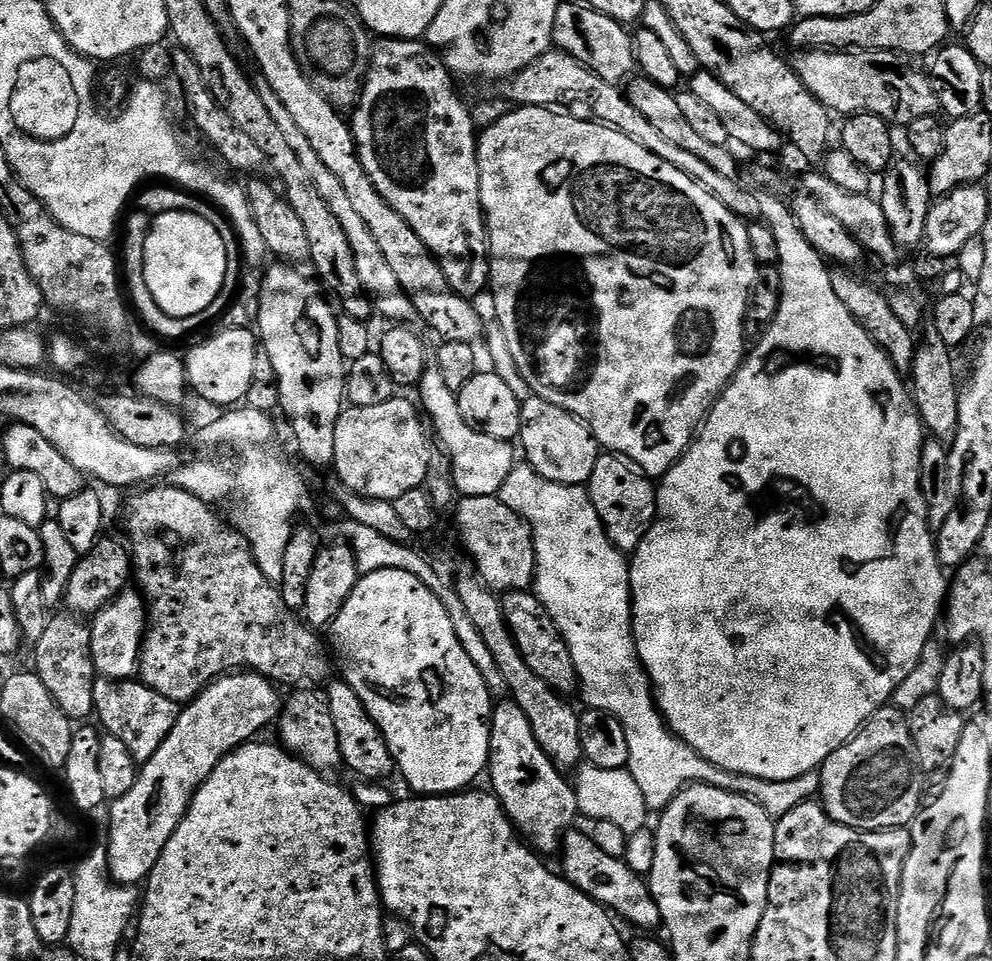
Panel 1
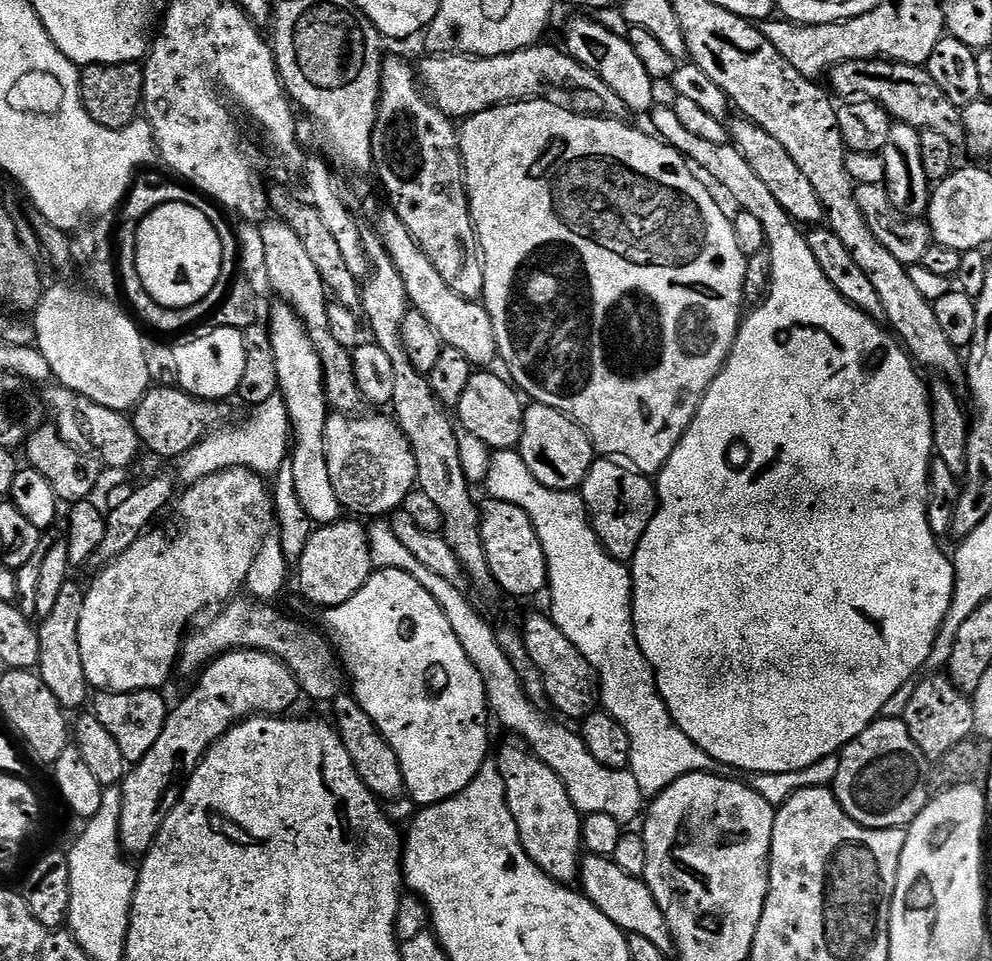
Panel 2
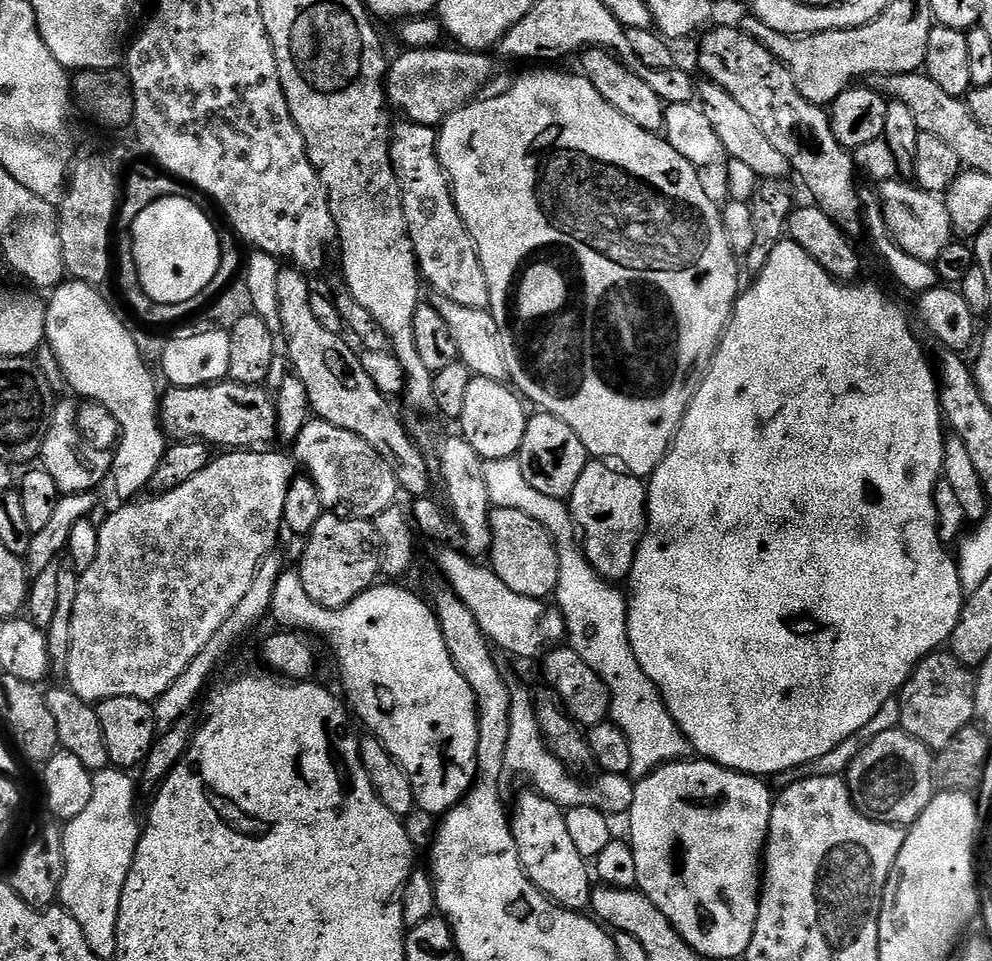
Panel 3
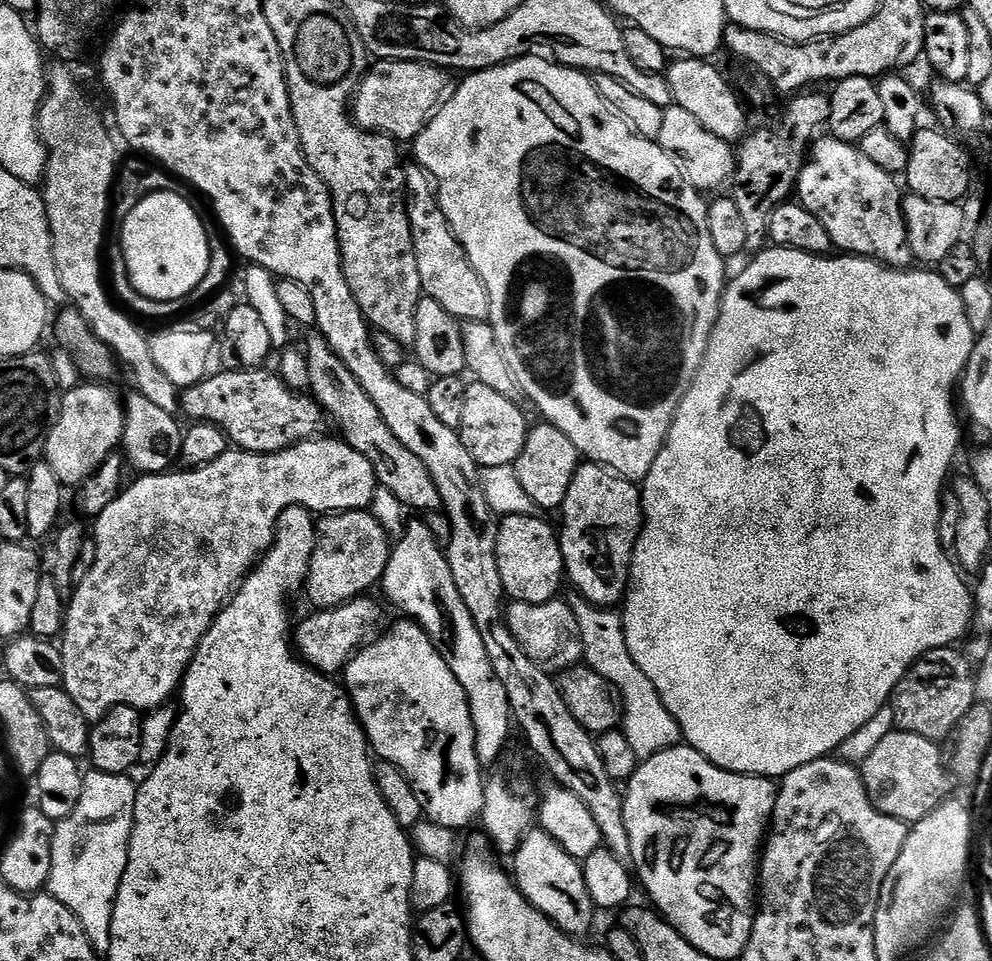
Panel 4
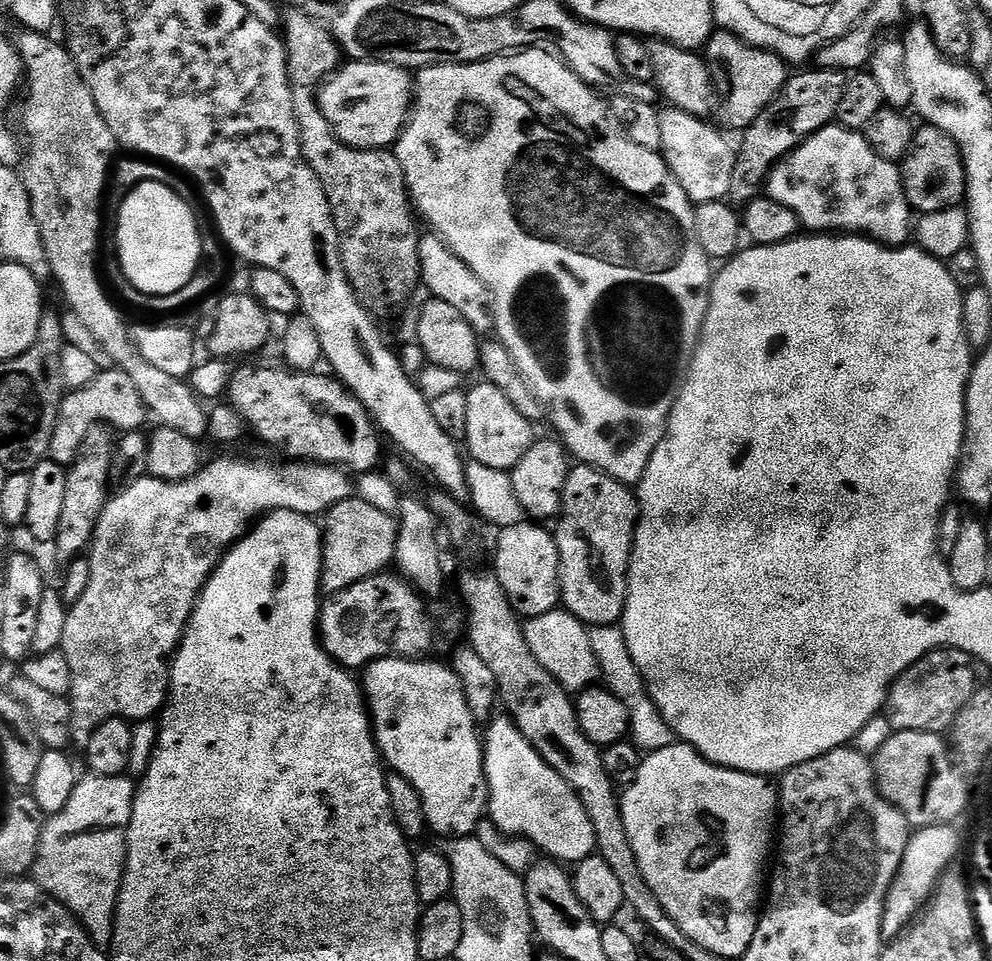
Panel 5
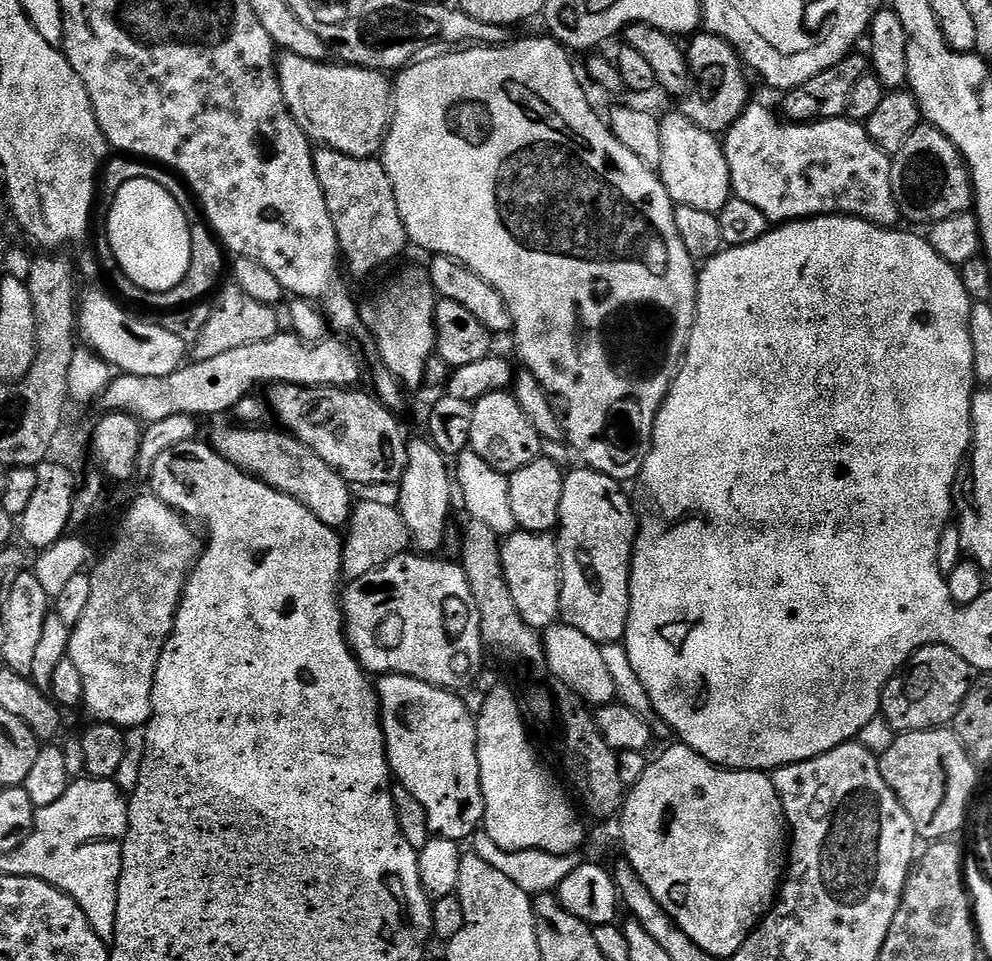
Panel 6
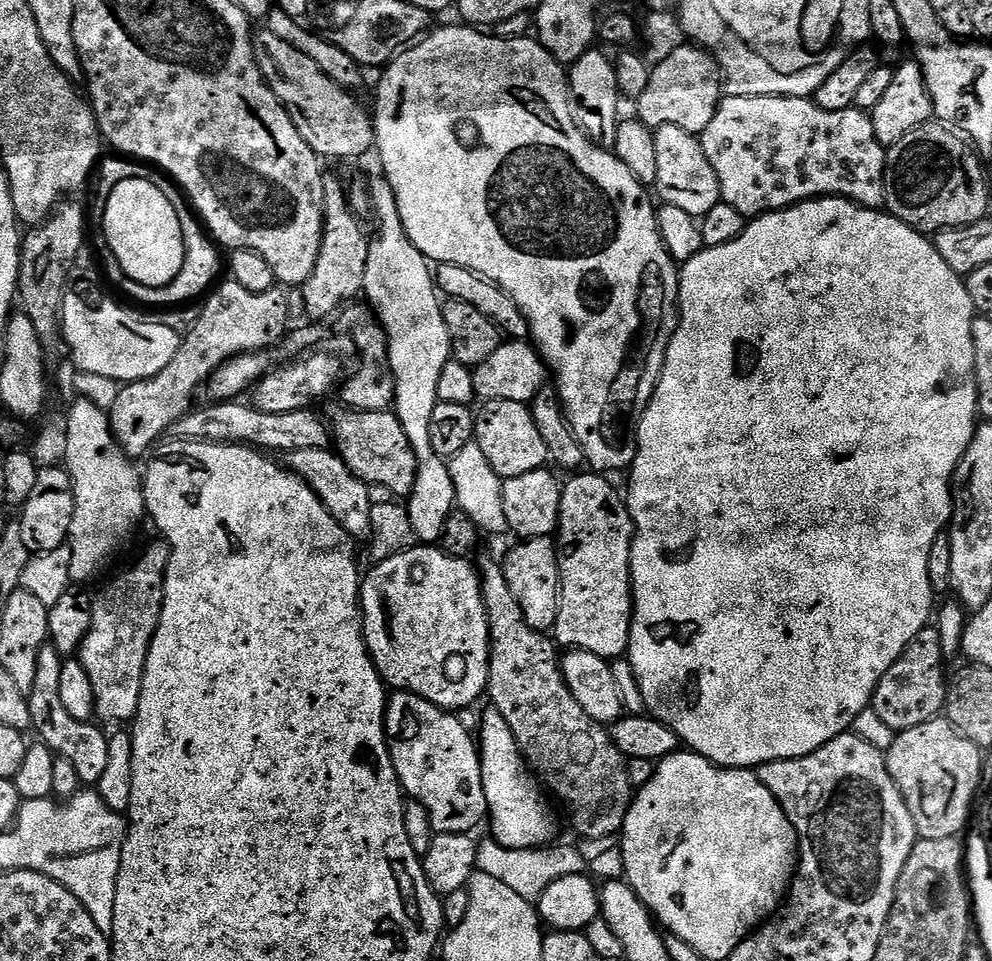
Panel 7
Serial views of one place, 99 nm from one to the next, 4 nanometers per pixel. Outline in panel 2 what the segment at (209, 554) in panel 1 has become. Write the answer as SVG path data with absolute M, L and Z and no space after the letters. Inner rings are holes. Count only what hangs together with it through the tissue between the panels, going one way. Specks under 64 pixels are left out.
M233 599L215 613L216 617L197 636L185 639L178 661L179 671L199 673L225 652L235 652L237 648L253 648L259 652L271 652L284 661L284 665L296 676L301 693L312 700L335 701L346 688L346 673L336 654L336 649L328 642L323 631L311 628L292 616L272 608L271 603L257 602L255 599Z

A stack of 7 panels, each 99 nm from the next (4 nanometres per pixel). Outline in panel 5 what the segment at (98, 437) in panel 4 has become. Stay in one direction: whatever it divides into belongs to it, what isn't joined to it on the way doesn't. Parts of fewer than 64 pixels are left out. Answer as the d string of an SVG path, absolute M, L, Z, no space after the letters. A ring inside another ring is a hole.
M118 367L109 372L97 371L94 382L71 389L60 403L54 434L50 438L48 456L54 462L70 466L76 461L76 455L86 434L90 434L90 430L94 430L96 424L111 424L113 429L125 433L143 429L143 424L149 423L149 420L148 407L142 400L142 394L138 392L138 386L134 386L130 374L126 374Z

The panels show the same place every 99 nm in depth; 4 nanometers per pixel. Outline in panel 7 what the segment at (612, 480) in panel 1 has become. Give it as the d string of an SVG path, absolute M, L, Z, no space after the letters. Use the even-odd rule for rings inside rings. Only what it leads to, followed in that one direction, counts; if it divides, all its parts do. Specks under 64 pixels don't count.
M588 470L576 474L560 494L560 523L558 544L562 549L560 561L560 605L554 629L554 639L561 649L586 650L609 662L623 657L630 642L632 625L632 515L628 501L611 484L609 477Z

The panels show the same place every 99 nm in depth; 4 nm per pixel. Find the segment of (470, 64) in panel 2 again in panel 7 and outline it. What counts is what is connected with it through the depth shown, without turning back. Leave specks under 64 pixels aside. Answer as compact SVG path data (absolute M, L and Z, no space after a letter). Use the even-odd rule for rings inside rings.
M257 31L252 41L256 55L256 64L264 76L270 90L280 99L280 105L287 110L298 134L314 150L317 156L332 160L348 160L351 156L360 156L364 152L363 144L373 139L374 120L355 100L349 89L334 82L306 54L294 50L290 42L282 42L273 32Z

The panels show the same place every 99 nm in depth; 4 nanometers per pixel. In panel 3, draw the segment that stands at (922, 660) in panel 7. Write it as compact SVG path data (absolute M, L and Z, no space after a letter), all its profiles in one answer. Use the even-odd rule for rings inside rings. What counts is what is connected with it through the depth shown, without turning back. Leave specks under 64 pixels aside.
M948 650L931 652L898 693L900 702L900 728L933 753L950 746L958 730L969 727L976 714L976 676Z

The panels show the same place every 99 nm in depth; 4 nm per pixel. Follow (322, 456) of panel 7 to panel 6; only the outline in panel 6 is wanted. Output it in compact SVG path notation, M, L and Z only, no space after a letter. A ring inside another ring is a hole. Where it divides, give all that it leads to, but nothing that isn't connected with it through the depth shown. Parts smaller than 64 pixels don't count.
M229 424L218 425L210 437L211 446L218 455L226 458L226 462L238 466L241 472L255 476L282 494L293 496L302 502L302 506L306 506L306 510L326 522L326 526L337 530L347 529L354 507L354 492L339 472L326 466L326 462L322 462L322 458L318 458L312 448L283 430L267 432L267 427L264 426Z

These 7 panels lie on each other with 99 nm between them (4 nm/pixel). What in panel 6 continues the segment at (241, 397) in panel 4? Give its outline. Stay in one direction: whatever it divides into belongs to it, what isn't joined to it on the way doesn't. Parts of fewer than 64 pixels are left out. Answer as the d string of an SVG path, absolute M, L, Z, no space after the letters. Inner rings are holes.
M274 384L267 389L266 399L273 417L280 419L279 427L283 431L293 435L296 439L301 440L308 448L314 450L314 454L318 454L318 458L322 458L322 462L326 462L326 466L330 466L339 472L349 485L359 486L362 484L399 484L400 479L404 477L404 471L408 465L408 441L409 437L404 436L404 432L400 429L400 424L396 421L397 413L391 408L387 408L380 400L376 399L371 391L360 392L356 388L307 388L306 386L294 386L293 384Z

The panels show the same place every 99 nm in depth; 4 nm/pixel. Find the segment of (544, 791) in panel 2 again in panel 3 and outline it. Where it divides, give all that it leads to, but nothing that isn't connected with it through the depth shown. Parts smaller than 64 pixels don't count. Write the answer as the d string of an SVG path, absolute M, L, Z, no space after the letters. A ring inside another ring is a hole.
M527 790L516 800L516 809L511 809L510 823L512 837L518 846L518 858L522 862L524 872L551 900L570 912L587 909L592 903L594 876L590 871L589 861L578 854L578 846L574 846L574 838L570 838L570 826L566 826L565 809L541 792Z

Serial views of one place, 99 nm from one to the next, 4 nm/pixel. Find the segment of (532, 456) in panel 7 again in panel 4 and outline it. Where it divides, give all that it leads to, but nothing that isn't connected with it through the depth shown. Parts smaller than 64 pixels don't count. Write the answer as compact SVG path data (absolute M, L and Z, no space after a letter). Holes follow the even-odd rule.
M479 382L469 383L462 426L458 431L462 446L470 450L470 458L474 458L481 469L515 465L516 459L522 454L522 446L526 446L530 427L524 410L521 405L510 402L510 398L502 398L502 394L490 390L490 386L482 386Z

